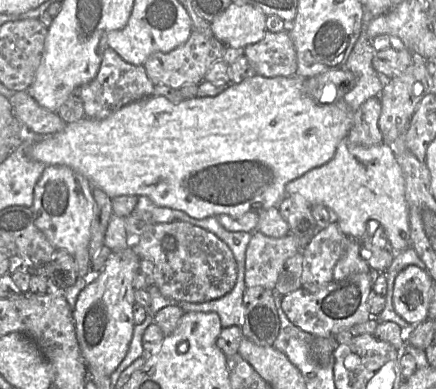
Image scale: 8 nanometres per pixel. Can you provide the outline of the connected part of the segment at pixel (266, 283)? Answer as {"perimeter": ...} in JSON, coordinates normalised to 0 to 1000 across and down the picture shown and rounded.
{"perimeter":[[[583,594],[564,640],[564,738],[599,735],[628,748],[654,674],[686,645],[693,643],[679,612],[665,602],[624,612]]]}

